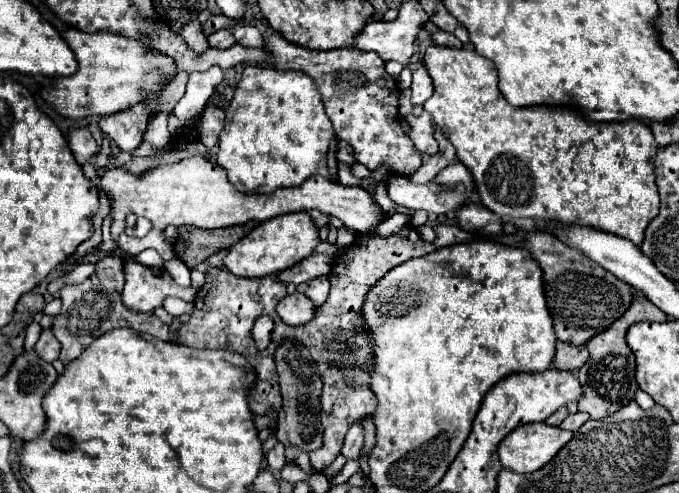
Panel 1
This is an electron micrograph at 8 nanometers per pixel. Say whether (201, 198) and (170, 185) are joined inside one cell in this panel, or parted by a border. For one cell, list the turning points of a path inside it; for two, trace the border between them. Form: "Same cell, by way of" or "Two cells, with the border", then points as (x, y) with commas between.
Same cell, by way of (182, 193)

